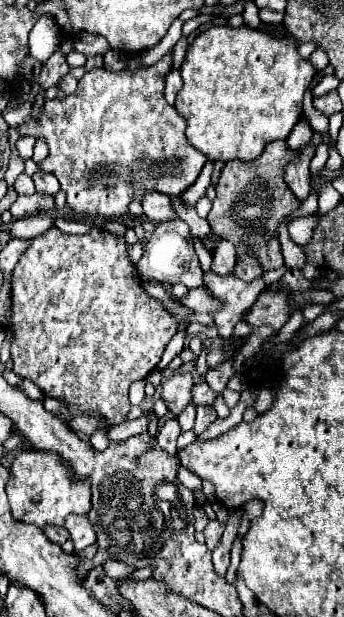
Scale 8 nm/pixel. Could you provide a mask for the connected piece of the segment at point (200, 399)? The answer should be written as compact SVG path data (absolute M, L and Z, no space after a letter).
M204 381L204 383L196 383L196 385L194 385L192 401L194 401L196 405L214 405L216 397L218 397L218 393L214 393L206 381Z

